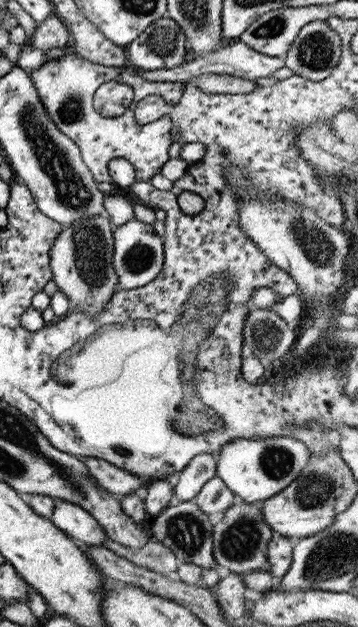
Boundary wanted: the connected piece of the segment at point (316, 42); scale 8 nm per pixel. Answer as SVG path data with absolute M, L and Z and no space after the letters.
M326 20L303 25L285 53L284 67L309 81L322 81L340 59L341 43Z

